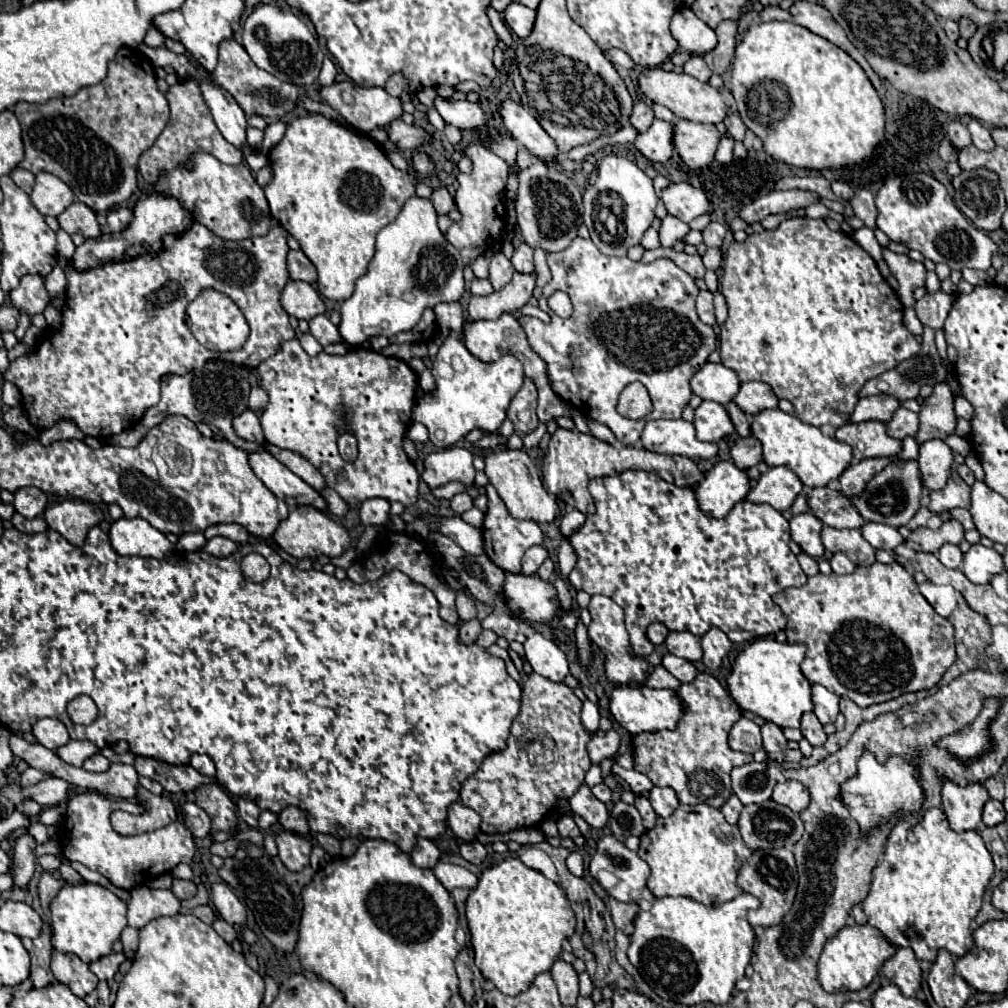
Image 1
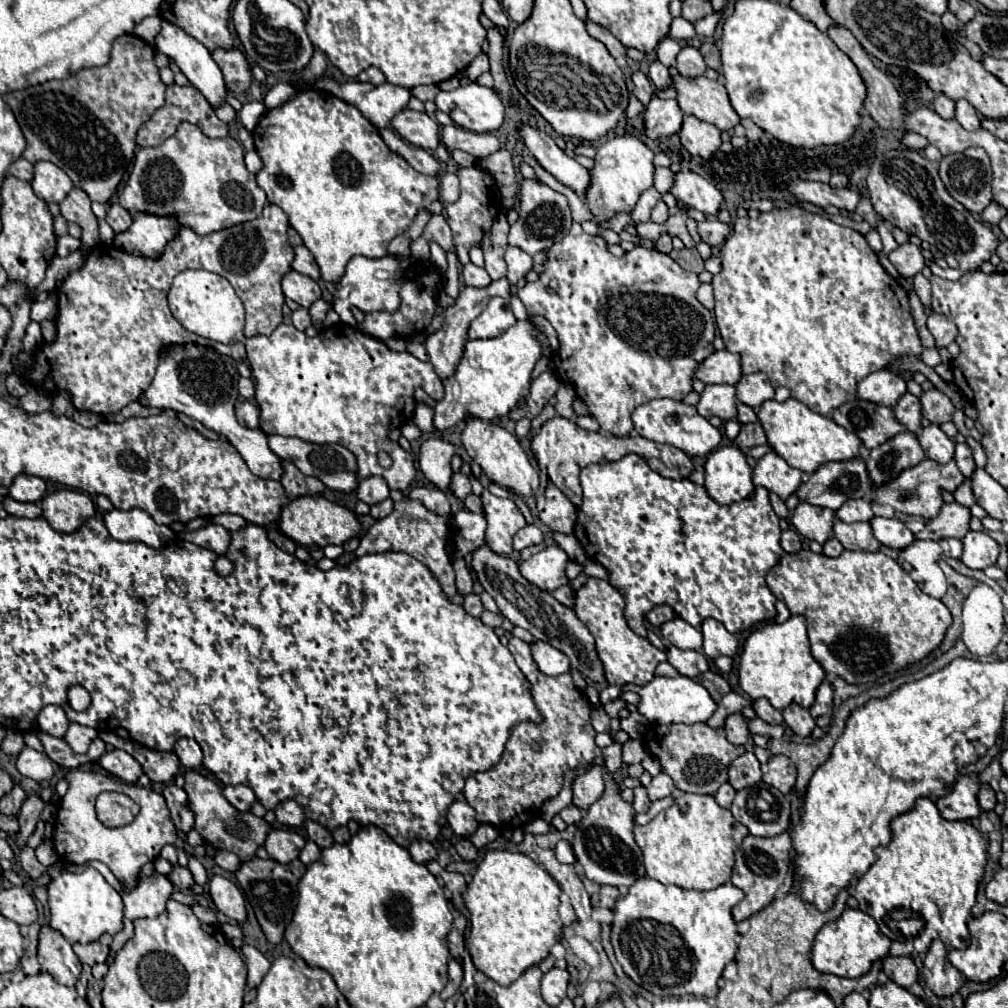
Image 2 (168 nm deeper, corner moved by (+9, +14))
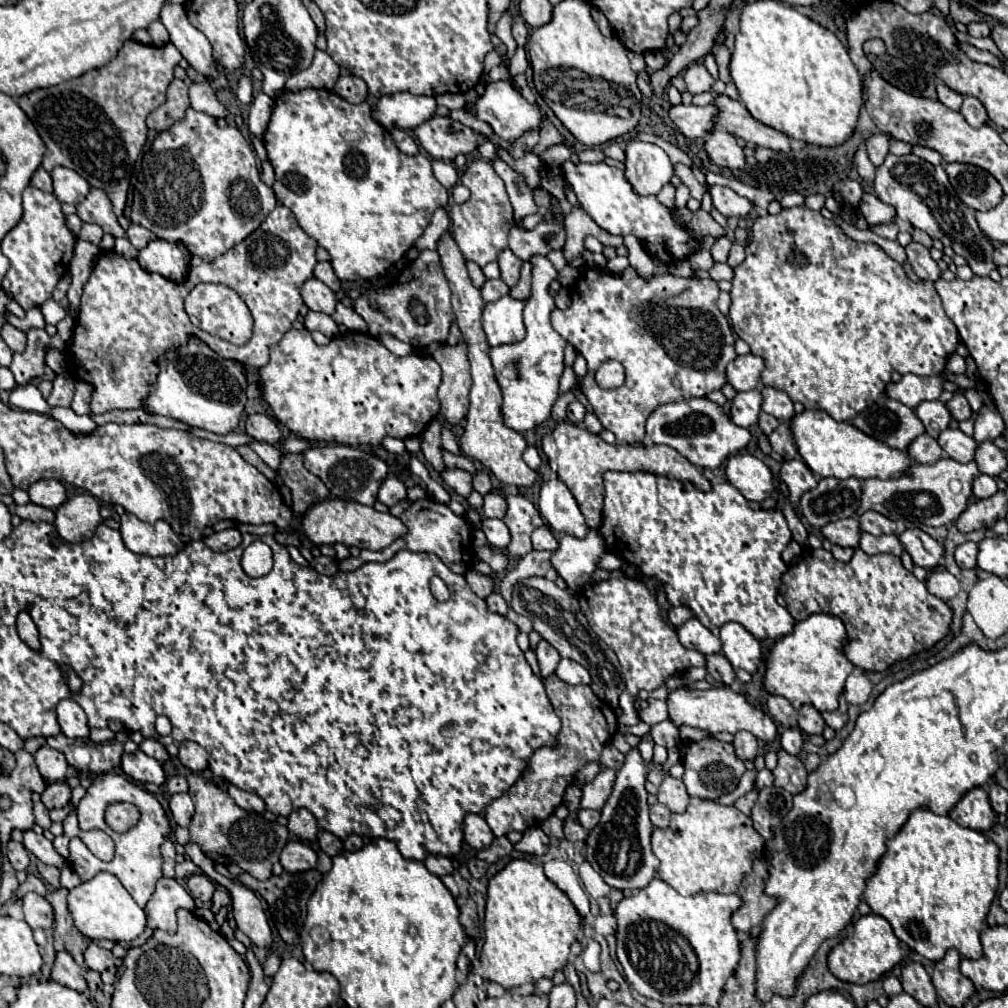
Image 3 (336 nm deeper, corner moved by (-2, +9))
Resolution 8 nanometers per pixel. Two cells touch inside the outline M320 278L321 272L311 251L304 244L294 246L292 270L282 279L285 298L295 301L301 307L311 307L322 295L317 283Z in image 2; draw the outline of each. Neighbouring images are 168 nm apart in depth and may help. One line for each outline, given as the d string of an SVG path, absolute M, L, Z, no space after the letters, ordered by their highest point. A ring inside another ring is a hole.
M303 245L294 246L294 261L292 270L307 275L311 279L318 281L321 278L321 272L315 262L315 256Z
M295 270L289 271L282 279L282 290L285 298L295 301L301 307L309 308L321 298L321 287L311 277Z

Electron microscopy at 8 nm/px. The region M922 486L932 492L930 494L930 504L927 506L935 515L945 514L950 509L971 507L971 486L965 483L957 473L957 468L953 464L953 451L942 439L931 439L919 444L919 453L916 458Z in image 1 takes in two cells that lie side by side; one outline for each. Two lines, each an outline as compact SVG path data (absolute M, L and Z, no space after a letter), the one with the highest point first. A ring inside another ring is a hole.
M942 439L919 444L916 458L922 486L932 493L940 493L954 468L953 451Z
M954 466L951 470L946 486L941 489L940 493L930 494L930 504L927 506L935 515L945 514L950 509L971 507L971 486L965 483L957 473Z

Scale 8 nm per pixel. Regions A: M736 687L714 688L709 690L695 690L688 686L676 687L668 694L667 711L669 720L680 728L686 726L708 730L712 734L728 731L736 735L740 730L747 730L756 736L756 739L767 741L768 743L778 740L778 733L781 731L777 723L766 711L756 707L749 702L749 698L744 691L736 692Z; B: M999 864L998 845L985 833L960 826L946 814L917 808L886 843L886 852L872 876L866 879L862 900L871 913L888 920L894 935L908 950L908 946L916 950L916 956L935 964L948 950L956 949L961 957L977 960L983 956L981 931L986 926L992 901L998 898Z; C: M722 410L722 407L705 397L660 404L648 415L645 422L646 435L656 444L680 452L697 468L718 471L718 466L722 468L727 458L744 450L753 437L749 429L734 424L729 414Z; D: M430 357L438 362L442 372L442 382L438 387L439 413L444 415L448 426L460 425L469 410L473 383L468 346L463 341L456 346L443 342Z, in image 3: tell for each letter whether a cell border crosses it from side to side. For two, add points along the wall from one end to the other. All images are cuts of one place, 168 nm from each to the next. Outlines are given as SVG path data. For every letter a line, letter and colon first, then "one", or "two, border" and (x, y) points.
A: one
B: one
C: one
D: one

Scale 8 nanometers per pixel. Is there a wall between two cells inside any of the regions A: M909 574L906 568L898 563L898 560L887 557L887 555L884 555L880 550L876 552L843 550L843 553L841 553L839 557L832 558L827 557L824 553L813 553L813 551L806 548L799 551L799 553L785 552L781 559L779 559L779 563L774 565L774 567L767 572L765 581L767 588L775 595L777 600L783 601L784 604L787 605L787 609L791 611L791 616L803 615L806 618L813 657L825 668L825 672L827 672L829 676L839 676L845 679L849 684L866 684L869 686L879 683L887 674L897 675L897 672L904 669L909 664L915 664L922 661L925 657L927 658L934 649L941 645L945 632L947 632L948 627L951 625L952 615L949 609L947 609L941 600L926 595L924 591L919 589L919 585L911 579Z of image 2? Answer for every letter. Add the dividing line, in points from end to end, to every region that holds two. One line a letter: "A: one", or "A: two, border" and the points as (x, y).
A: one

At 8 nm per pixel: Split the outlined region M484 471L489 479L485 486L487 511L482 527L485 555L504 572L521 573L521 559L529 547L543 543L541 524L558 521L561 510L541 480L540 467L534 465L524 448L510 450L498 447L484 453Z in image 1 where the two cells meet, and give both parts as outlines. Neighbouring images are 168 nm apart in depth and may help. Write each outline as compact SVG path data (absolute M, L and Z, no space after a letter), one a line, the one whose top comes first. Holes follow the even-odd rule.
M498 447L495 450L487 450L484 455L486 464L484 471L489 483L496 488L498 496L514 519L530 520L540 525L558 521L561 510L557 499L553 498L545 488L541 480L540 467L538 463L536 465L532 463L532 459L528 457L530 455L528 451L524 448L510 450Z
M487 483L485 489L488 510L484 515L484 526L481 529L485 555L504 572L521 573L521 559L524 553L529 547L543 543L541 526L534 521L514 519L498 496L496 488L491 483Z

